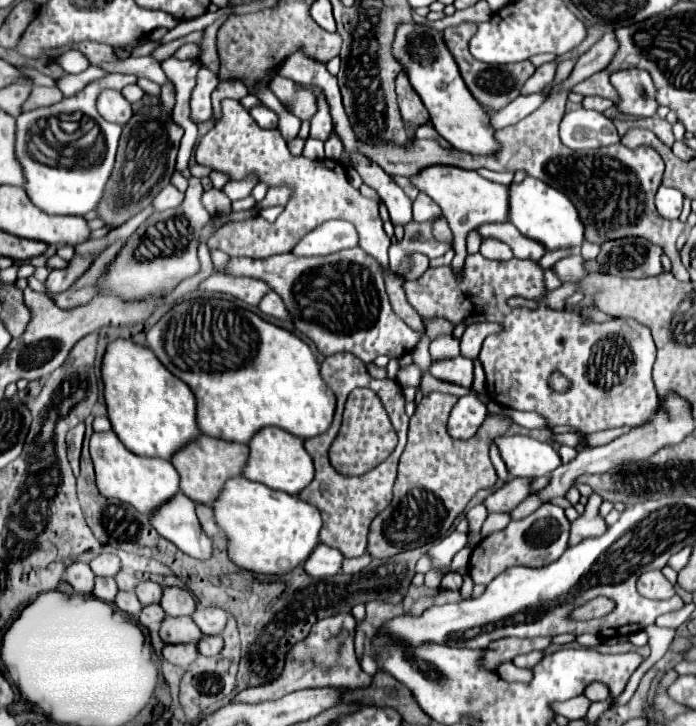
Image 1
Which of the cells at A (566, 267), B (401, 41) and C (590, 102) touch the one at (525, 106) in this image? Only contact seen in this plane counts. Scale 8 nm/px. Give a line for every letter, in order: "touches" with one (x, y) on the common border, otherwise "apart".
A: apart
B: touches (490, 123)
C: apart

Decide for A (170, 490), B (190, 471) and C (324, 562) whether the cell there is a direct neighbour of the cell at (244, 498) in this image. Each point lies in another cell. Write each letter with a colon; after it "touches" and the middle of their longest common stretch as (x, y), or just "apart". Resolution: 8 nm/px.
A: apart
B: touches (223, 487)
C: touches (311, 553)

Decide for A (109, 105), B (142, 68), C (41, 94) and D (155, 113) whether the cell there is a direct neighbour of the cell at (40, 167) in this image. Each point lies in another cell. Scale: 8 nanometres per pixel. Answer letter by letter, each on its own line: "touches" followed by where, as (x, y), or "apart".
A: touches (98, 110)
B: touches (124, 73)
C: touches (42, 106)
D: touches (111, 171)

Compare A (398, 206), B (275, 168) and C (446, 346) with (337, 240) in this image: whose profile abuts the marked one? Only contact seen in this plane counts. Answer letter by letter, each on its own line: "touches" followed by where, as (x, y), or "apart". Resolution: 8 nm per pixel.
A: apart
B: touches (327, 221)
C: apart

